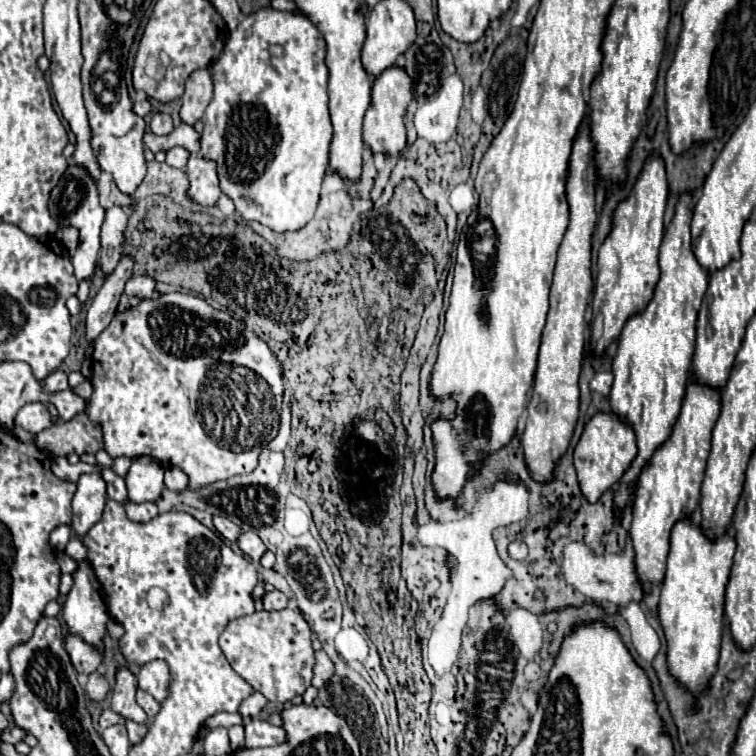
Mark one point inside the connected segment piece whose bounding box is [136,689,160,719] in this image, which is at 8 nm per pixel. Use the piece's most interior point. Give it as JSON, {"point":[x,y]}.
{"point":[145,700]}

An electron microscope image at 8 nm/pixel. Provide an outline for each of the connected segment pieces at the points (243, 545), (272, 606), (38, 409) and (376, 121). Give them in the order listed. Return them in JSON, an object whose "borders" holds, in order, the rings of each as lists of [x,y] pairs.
{"borders":[[[[252,531],[240,533],[240,537],[238,537],[238,547],[240,547],[246,555],[250,555],[254,561],[258,561],[258,559],[264,555],[264,551],[266,551],[262,539],[260,539],[256,533],[252,533]]],[[[274,589],[274,591],[270,591],[270,593],[264,595],[264,609],[266,609],[266,611],[284,609],[286,603],[288,603],[288,599],[286,599],[286,595],[284,595],[282,591],[276,591],[276,589]]],[[[28,403],[24,405],[18,415],[16,415],[16,423],[20,427],[24,427],[30,433],[40,433],[44,429],[48,429],[50,423],[50,413],[48,407],[44,403]]],[[[392,65],[388,69],[384,69],[372,83],[372,103],[366,111],[364,117],[364,143],[376,153],[386,153],[386,155],[394,155],[400,153],[406,147],[406,129],[404,129],[404,113],[408,103],[412,101],[412,81],[408,77],[408,73],[398,67]]]]}

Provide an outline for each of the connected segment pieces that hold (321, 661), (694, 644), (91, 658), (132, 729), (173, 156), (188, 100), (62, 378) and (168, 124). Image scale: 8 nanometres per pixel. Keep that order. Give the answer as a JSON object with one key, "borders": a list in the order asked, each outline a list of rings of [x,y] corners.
{"borders":[[[[316,651],[316,667],[314,667],[312,685],[316,689],[320,689],[326,681],[330,681],[332,675],[334,675],[334,663],[328,659],[328,655],[324,651]]],[[[694,517],[680,519],[672,529],[658,617],[666,635],[670,673],[674,673],[686,689],[702,689],[716,669],[724,621],[724,587],[728,583],[734,549],[734,535],[726,531],[710,539]]],[[[68,633],[64,641],[66,641],[66,651],[72,659],[72,665],[78,673],[90,675],[98,669],[98,665],[102,663],[102,653],[96,645],[86,643],[82,637],[78,637],[74,633]]],[[[130,719],[126,721],[126,729],[128,729],[128,737],[130,737],[132,745],[140,743],[146,737],[146,733],[148,733],[148,725],[136,723],[136,721],[130,721]]],[[[174,147],[174,149],[166,151],[166,163],[176,169],[184,169],[188,157],[190,157],[190,153],[184,147]]],[[[208,67],[194,71],[186,81],[186,91],[182,95],[182,109],[180,119],[188,125],[194,125],[206,111],[212,101],[212,71]]],[[[54,371],[50,377],[44,379],[44,385],[46,389],[50,391],[62,391],[62,389],[68,389],[68,375],[64,371]]],[[[156,113],[156,115],[152,115],[150,129],[152,129],[152,133],[156,133],[156,135],[168,135],[168,133],[174,129],[174,127],[172,127],[172,117],[166,115],[166,113]]]]}

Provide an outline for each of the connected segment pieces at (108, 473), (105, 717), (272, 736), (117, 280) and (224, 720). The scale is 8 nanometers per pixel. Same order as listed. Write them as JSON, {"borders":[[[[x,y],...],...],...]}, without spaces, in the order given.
{"borders":[[[[104,469],[102,477],[108,485],[108,497],[118,501],[118,503],[126,503],[128,501],[128,493],[126,493],[126,483],[122,477],[118,477],[112,469]]],[[[106,709],[102,715],[100,715],[100,729],[106,729],[110,725],[116,725],[116,723],[124,723],[124,717],[112,709]]],[[[254,721],[246,725],[246,747],[268,747],[268,745],[278,745],[286,737],[284,729],[274,727],[266,721]]],[[[122,255],[122,261],[114,269],[114,273],[104,281],[102,289],[92,299],[92,305],[88,307],[88,317],[86,317],[88,343],[92,343],[110,325],[118,307],[118,299],[124,291],[124,283],[126,279],[132,277],[132,269],[134,269],[134,257]]],[[[220,713],[220,715],[214,715],[210,717],[210,721],[206,721],[206,729],[212,729],[212,727],[232,727],[232,725],[242,724],[242,717],[237,713]]]]}

